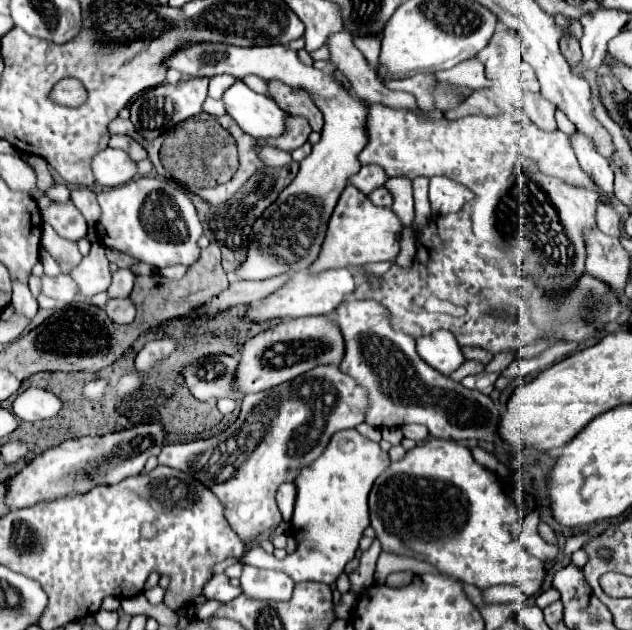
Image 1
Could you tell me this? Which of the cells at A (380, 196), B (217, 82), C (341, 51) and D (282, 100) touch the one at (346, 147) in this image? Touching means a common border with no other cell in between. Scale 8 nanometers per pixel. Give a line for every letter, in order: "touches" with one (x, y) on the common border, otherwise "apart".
A: apart
B: touches (224, 73)
C: touches (359, 96)
D: touches (307, 93)

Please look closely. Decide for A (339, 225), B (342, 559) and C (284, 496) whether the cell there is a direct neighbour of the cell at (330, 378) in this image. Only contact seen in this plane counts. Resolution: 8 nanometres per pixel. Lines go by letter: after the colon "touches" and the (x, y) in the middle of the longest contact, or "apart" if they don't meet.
A: apart
B: touches (322, 451)
C: touches (276, 499)

